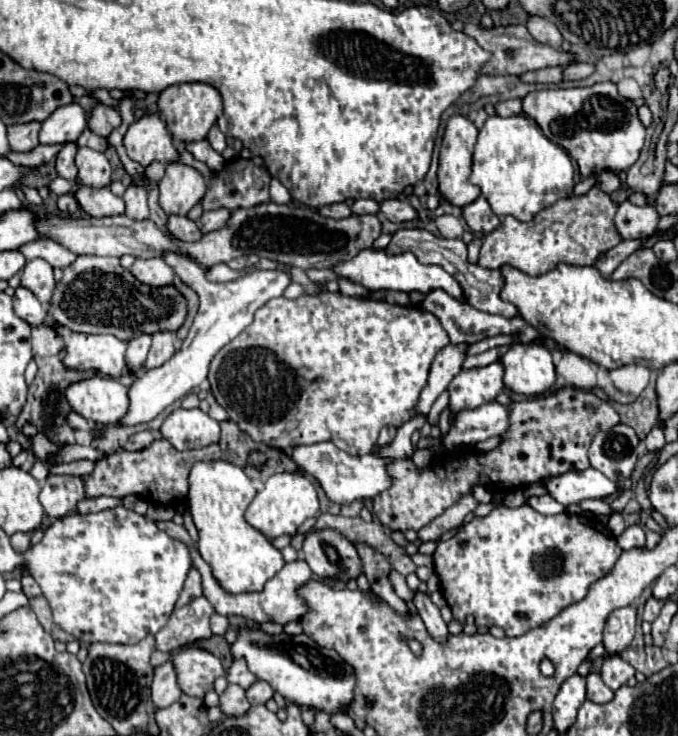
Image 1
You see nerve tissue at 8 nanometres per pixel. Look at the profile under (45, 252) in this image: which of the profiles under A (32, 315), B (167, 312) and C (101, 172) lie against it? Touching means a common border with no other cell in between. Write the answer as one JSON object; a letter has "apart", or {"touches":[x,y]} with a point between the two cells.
{"A":"apart","B":{"touches":[71,263]},"C":"apart"}

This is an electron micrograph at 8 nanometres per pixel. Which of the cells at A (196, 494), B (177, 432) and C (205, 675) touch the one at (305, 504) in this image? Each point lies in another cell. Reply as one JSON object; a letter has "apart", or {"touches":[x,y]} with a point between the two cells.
{"A":{"touches":[255,526]},"B":"apart","C":"apart"}

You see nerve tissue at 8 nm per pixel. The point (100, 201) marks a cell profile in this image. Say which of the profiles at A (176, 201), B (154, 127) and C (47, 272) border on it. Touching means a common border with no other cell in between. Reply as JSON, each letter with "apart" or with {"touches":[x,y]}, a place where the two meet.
{"A":"apart","B":"apart","C":"apart"}

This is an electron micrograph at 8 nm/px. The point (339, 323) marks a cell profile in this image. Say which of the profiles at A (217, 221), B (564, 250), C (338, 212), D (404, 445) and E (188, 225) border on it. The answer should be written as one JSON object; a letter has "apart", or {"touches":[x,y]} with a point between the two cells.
{"A":"apart","B":"apart","C":"apart","D":{"touches":[405,422]},"E":"apart"}

